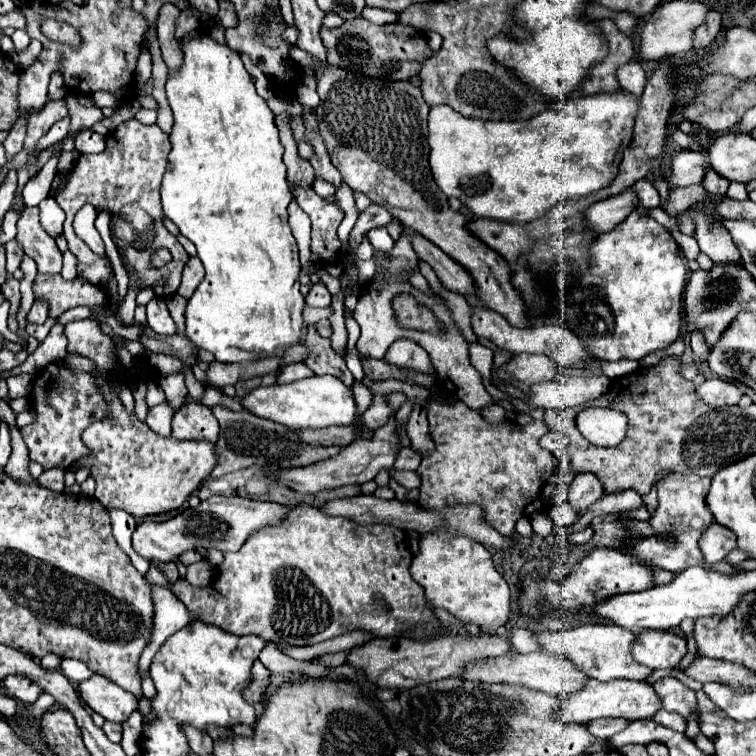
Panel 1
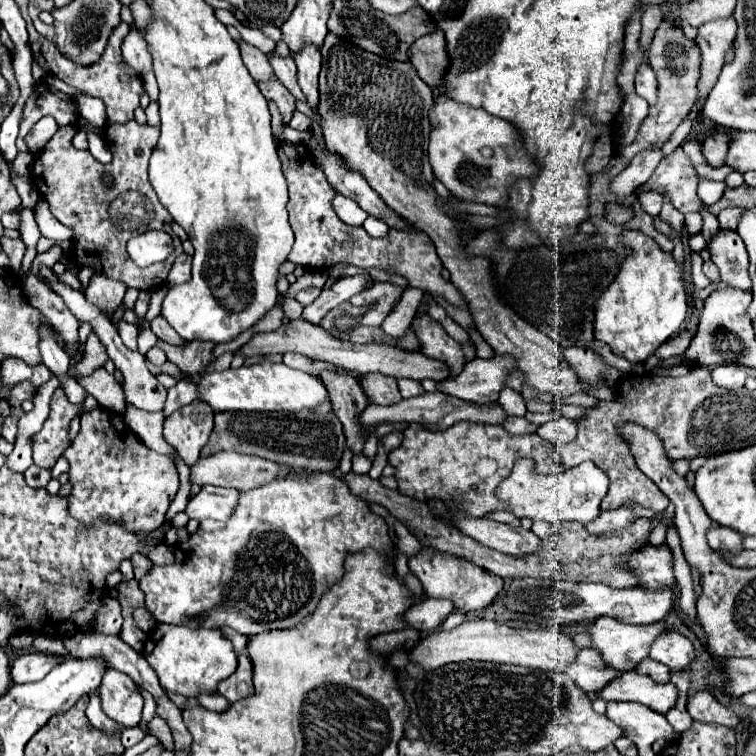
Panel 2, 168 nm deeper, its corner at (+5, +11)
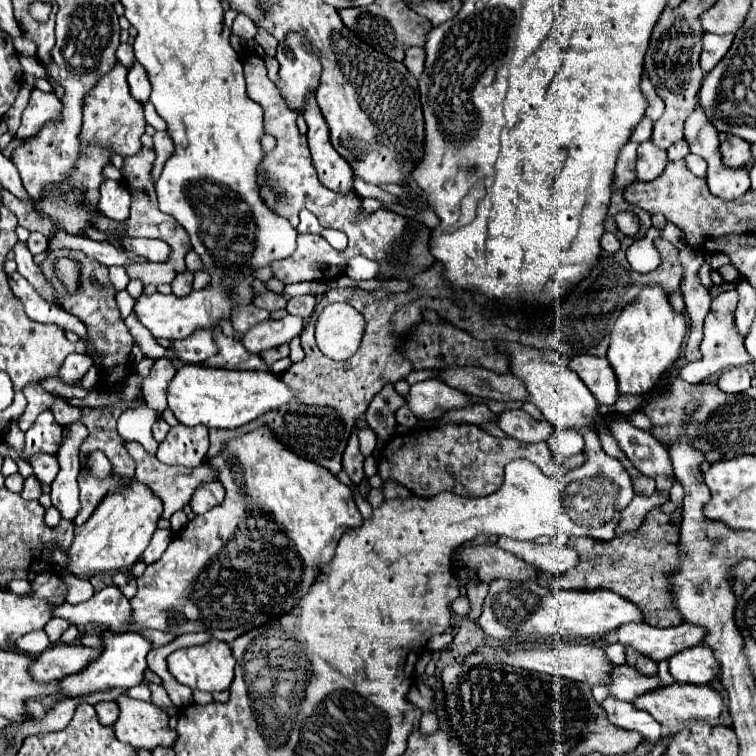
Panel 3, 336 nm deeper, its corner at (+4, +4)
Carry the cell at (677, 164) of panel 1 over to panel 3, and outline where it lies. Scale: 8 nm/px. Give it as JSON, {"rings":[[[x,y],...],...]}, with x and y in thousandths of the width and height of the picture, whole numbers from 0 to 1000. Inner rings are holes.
{"rings":[[[963,180],[952,190],[952,204],[963,222],[981,222],[992,212],[992,188],[979,185],[976,180]]]}

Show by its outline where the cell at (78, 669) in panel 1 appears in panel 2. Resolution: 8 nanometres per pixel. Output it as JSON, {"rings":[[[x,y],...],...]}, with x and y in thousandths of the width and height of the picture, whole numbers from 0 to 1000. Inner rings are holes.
{"rings":[[[184,909],[184,910],[187,911],[187,918],[189,919],[189,923],[192,925],[190,935],[188,940],[188,950],[184,956],[184,962],[190,967],[193,972],[197,972],[194,967],[194,956],[205,946],[206,930],[197,915],[192,914],[192,911],[189,911],[188,909]]]}

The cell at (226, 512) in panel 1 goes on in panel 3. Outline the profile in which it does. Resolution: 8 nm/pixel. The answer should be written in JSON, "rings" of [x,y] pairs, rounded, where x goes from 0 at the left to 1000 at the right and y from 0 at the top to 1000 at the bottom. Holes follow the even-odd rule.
{"rings":[[[272,638],[257,651],[251,672],[257,680],[270,680],[283,669],[288,669],[294,661],[296,661],[296,643],[291,638]]]}

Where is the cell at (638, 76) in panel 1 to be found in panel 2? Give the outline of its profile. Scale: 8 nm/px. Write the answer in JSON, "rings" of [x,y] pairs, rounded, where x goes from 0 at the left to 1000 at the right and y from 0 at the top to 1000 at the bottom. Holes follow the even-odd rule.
{"rings":[[[856,83],[845,86],[845,91],[843,91],[840,118],[843,118],[843,126],[848,126],[858,139],[866,139],[866,134],[869,134],[869,104],[866,104],[864,91]]]}

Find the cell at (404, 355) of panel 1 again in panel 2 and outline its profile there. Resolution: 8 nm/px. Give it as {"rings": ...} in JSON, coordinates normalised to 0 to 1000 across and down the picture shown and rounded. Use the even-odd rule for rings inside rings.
{"rings":[[[536,380],[530,390],[533,393],[525,396],[525,403],[507,425],[507,435],[512,435],[517,446],[528,446],[528,440],[538,438],[538,430],[544,430],[549,419],[549,409],[554,406],[554,398],[560,398],[560,385],[549,380]]]}

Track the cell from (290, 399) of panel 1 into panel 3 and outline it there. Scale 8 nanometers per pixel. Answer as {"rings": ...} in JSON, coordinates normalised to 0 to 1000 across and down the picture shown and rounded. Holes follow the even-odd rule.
{"rings":[[[243,481],[222,508],[222,540],[246,563],[270,561],[275,566],[315,566],[347,548],[354,548],[392,526],[392,516],[360,492],[315,492]]]}

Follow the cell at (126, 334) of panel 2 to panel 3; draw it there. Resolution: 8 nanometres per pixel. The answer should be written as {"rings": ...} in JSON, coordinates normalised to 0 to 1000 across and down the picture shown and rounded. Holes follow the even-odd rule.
{"rings":[[[123,483],[108,500],[106,511],[114,516],[122,515],[128,508],[128,504],[131,504],[132,496],[134,495],[130,487],[126,483]]]}

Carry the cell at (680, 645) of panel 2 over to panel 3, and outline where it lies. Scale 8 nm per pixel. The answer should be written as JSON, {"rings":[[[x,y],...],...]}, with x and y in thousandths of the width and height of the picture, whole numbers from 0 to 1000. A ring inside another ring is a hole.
{"rings":[[[929,852],[894,862],[881,876],[886,892],[902,905],[937,905],[950,894],[950,876],[942,860]]]}

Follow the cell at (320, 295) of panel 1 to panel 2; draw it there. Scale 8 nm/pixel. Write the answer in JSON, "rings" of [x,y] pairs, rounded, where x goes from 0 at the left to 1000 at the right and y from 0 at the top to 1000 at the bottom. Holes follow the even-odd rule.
{"rings":[[[409,380],[409,382],[401,382],[401,385],[396,385],[390,396],[393,396],[398,403],[409,403],[409,401],[414,401],[414,398],[422,393],[422,388],[425,388],[425,382]]]}

